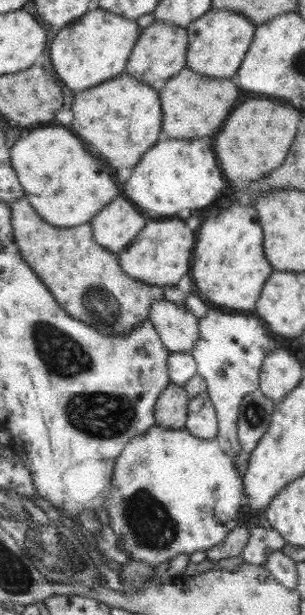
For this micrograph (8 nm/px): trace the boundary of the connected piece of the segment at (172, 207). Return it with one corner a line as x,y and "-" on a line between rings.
206,138
159,139
144,152
140,161
132,168
132,175
120,187
122,195
128,198
146,216
175,218
176,213
186,213
188,209
200,209
210,205
226,191
226,183
214,151

